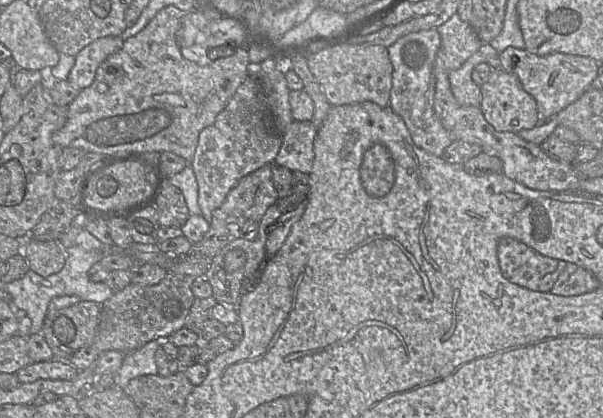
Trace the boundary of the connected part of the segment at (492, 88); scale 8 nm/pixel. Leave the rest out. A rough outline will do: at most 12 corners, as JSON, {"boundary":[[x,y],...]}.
{"boundary":[[493,68],[480,107],[497,131],[532,129],[540,116],[518,77]]}

